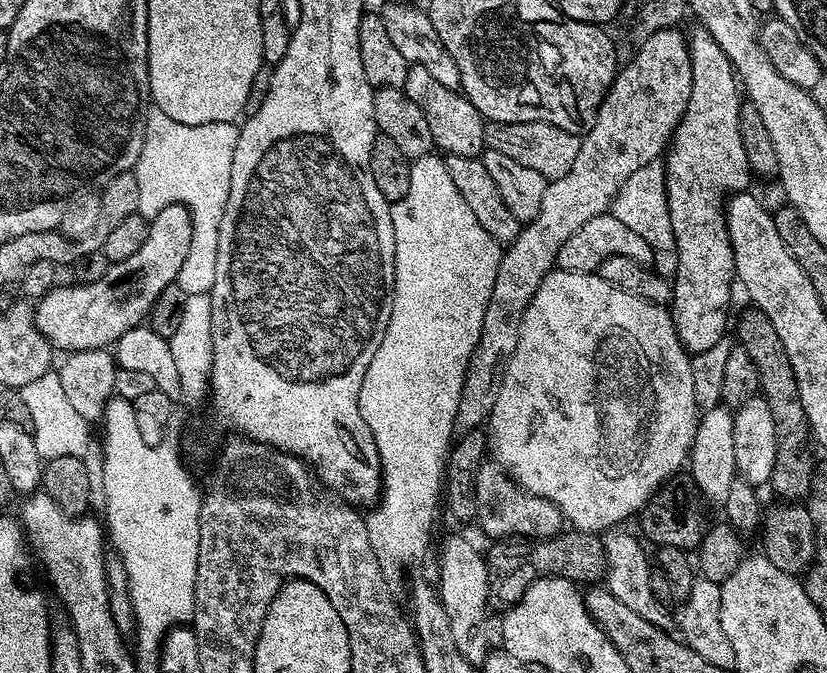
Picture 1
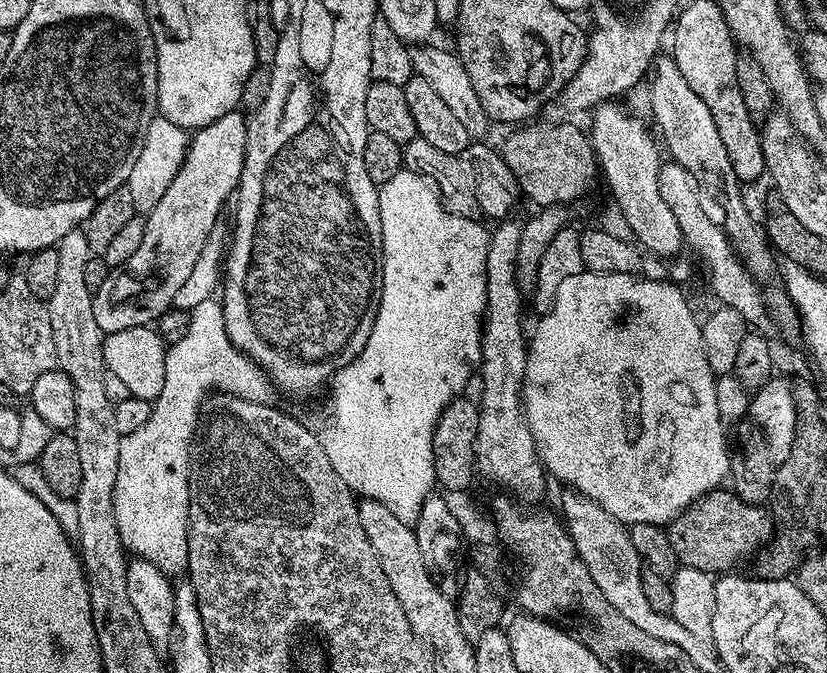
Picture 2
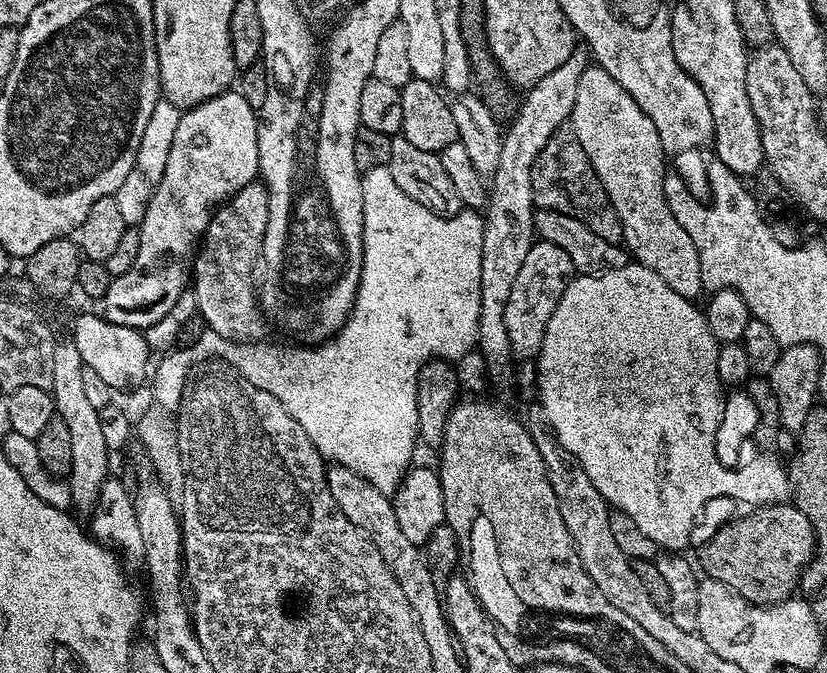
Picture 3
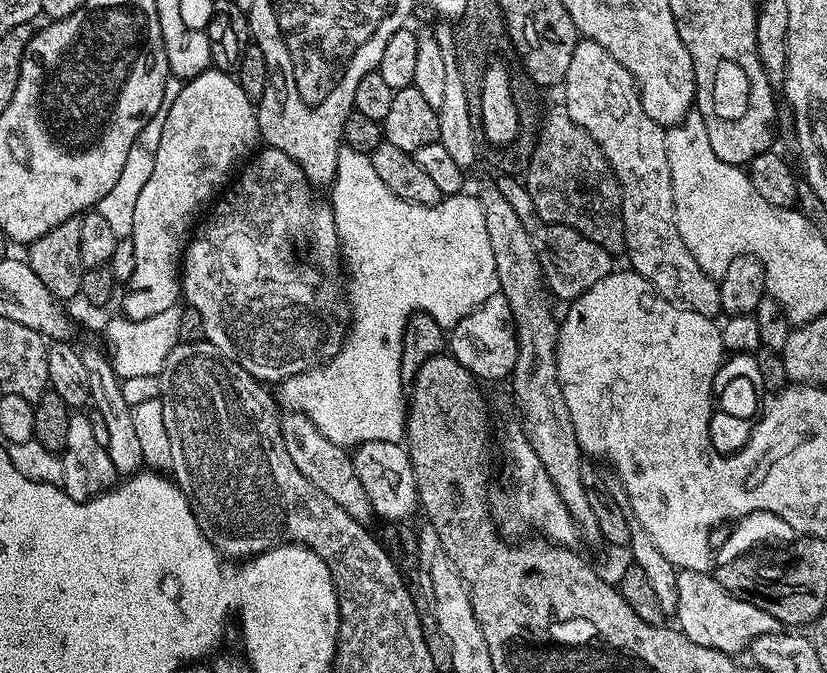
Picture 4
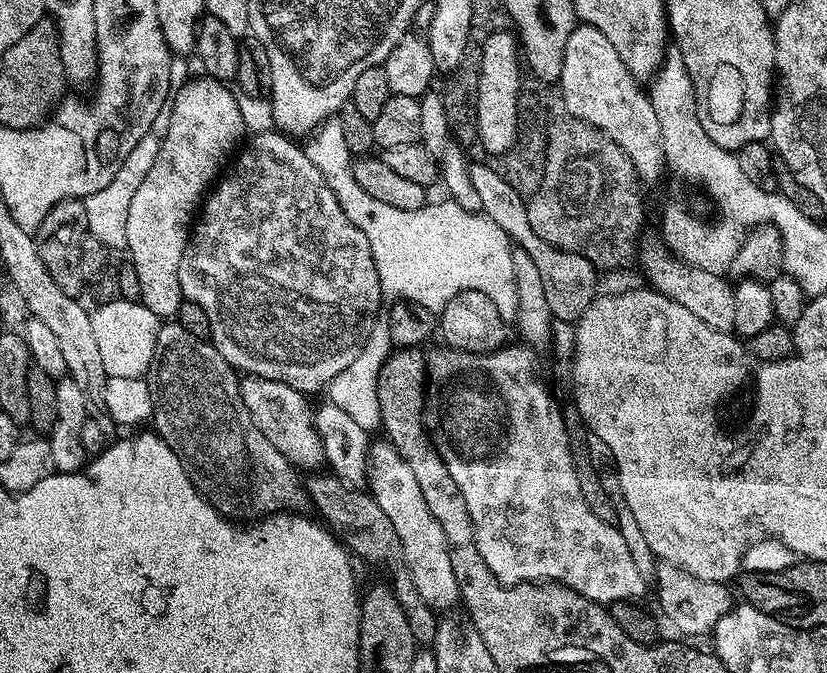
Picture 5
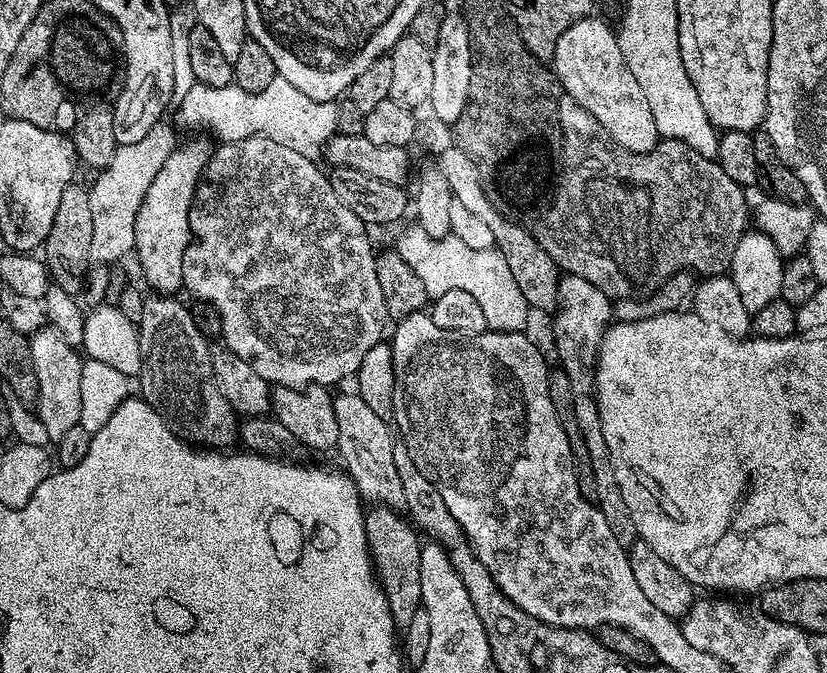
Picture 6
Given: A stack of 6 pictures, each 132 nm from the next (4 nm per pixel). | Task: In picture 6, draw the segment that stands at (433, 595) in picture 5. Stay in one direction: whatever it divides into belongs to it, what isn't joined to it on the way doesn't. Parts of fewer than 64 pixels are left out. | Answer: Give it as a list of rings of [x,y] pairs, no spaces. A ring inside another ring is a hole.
[[[359,394],[351,395],[337,395],[332,402],[334,418],[338,418],[336,448],[344,459],[343,467],[356,483],[356,489],[365,501],[372,500],[368,502],[375,502],[380,506],[399,505],[404,495],[404,477],[398,474],[398,466],[394,466],[398,444],[397,441],[396,444],[392,441],[393,429],[385,417],[374,414],[374,410],[370,410],[370,406],[362,402]]]

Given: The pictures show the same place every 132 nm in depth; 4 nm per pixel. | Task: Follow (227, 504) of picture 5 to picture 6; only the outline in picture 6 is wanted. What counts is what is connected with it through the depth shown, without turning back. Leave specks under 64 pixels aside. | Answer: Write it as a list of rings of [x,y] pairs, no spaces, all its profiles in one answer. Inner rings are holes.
[[[152,294],[144,301],[140,319],[140,349],[142,350],[139,395],[167,422],[168,427],[181,440],[204,450],[228,450],[238,440],[238,416],[232,411],[230,402],[220,393],[216,376],[212,372],[212,348],[200,333],[196,320],[176,301],[176,298],[161,298]]]

